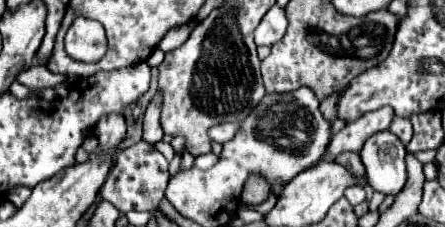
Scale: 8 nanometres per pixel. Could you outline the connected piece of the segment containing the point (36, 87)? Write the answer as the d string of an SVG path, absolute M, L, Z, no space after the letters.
M33 64L29 70L25 70L17 76L17 82L27 86L31 96L41 96L43 88L55 88L57 84L63 84L65 76L53 74L49 68L41 66L41 64Z

